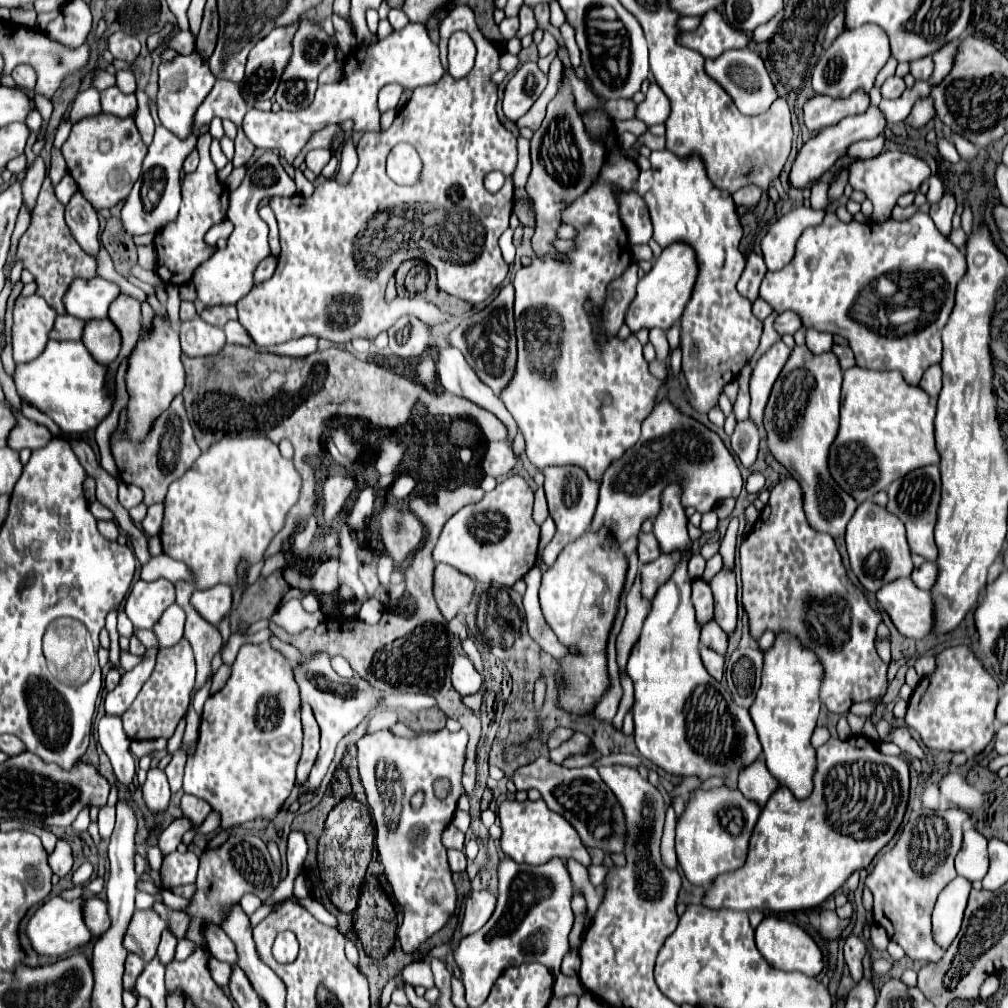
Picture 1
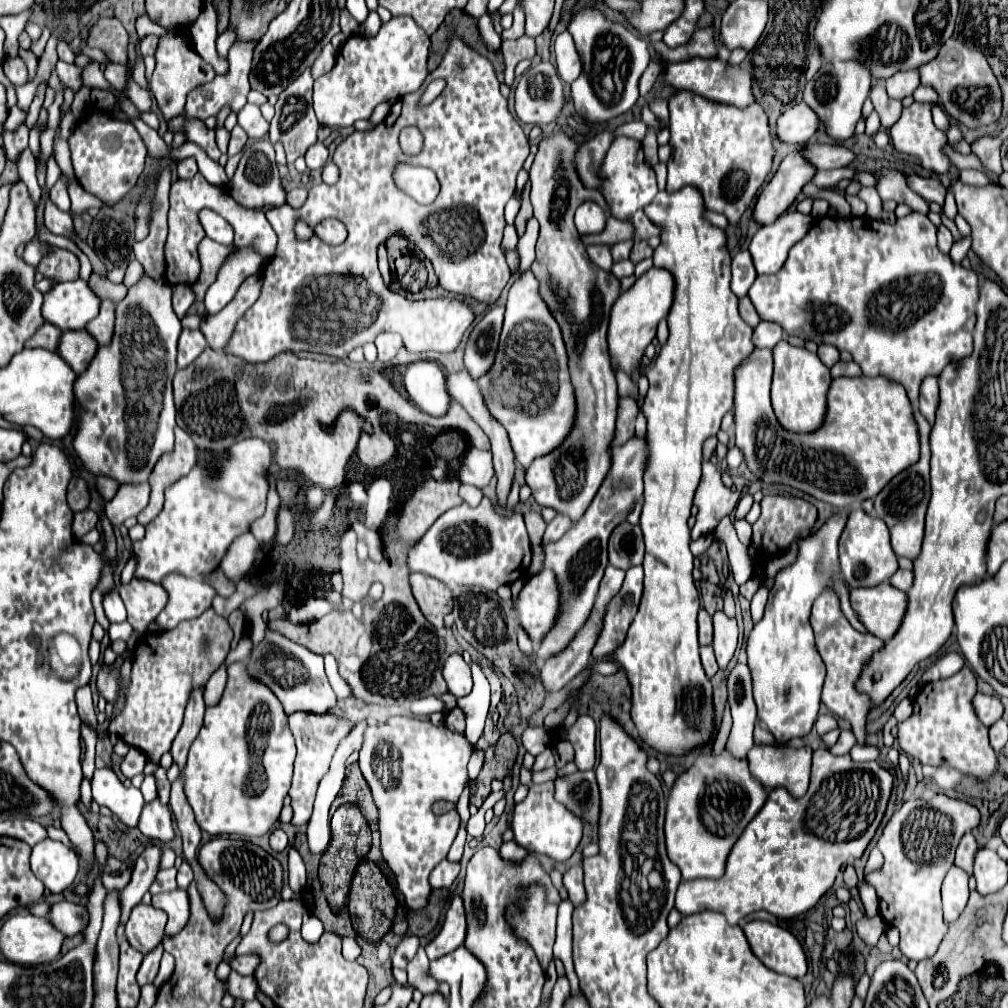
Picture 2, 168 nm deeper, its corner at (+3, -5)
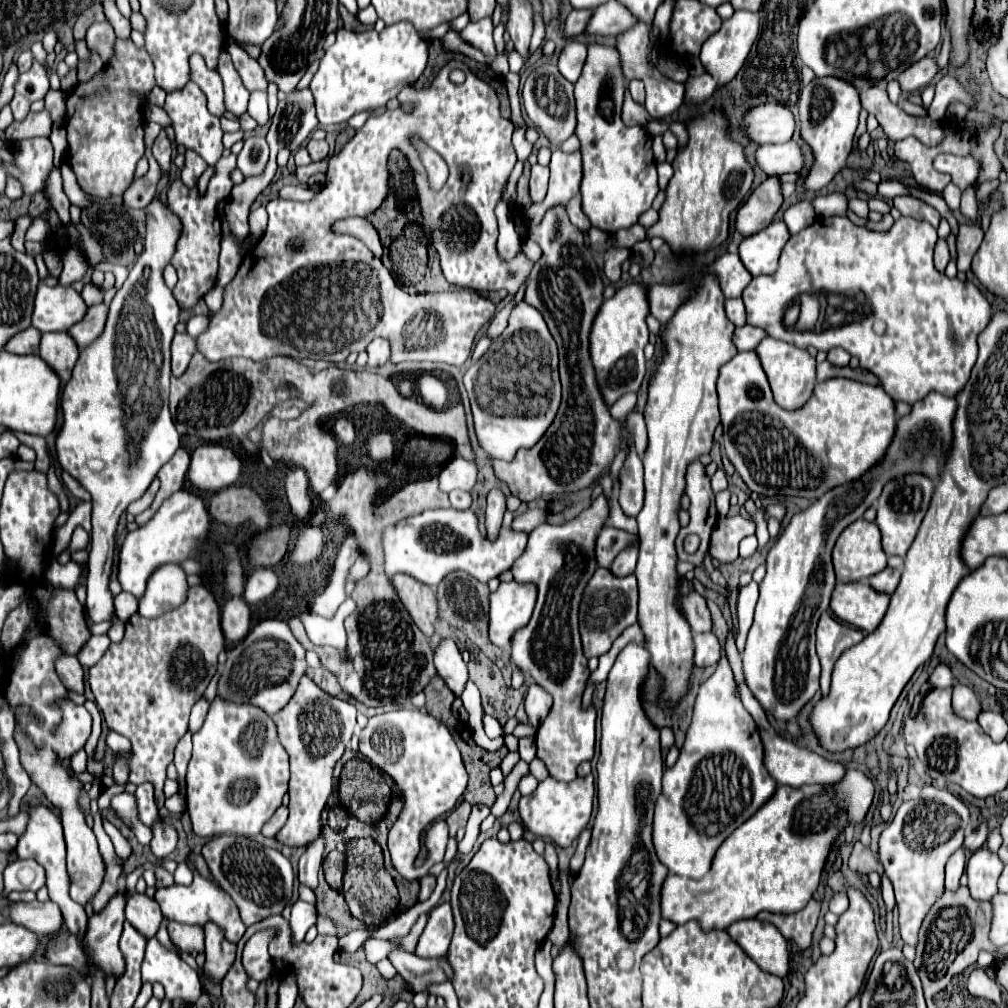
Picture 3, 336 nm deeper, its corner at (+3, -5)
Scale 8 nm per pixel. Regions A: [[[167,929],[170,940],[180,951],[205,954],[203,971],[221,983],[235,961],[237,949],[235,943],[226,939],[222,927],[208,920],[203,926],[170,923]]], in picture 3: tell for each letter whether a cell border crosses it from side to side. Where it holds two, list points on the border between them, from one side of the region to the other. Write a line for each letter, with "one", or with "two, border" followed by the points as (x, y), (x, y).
A: two, border (203, 926), (204, 940), (205, 953)

